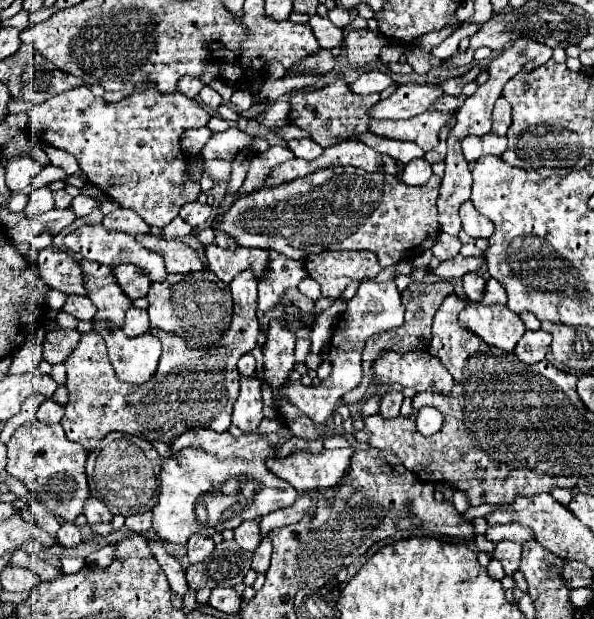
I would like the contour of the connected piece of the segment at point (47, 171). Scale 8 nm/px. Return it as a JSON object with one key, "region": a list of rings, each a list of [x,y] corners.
{"region":[[[45,166],[45,168],[41,170],[41,174],[33,180],[33,186],[35,186],[35,188],[41,188],[41,186],[47,186],[47,184],[51,184],[51,182],[55,182],[55,180],[65,182],[66,178],[67,174],[55,174],[55,168],[53,168],[53,166]]]}

